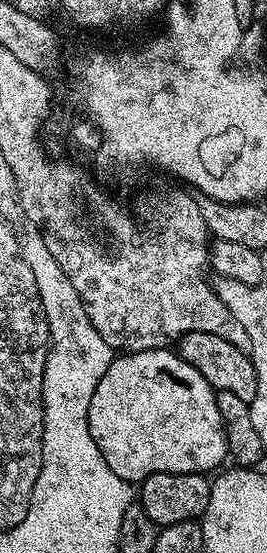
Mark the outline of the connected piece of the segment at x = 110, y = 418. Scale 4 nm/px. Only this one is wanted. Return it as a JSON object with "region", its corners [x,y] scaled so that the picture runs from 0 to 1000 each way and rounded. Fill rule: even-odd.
{"region":[[[648,631],[543,633],[539,637],[457,637],[375,680],[360,709],[330,731],[330,774],[375,825],[404,832],[404,846],[434,854],[476,875],[528,875],[584,854],[659,854],[663,857],[772,857],[813,852],[850,834],[846,790],[824,759],[824,738],[809,738],[801,700],[693,655]]]}

